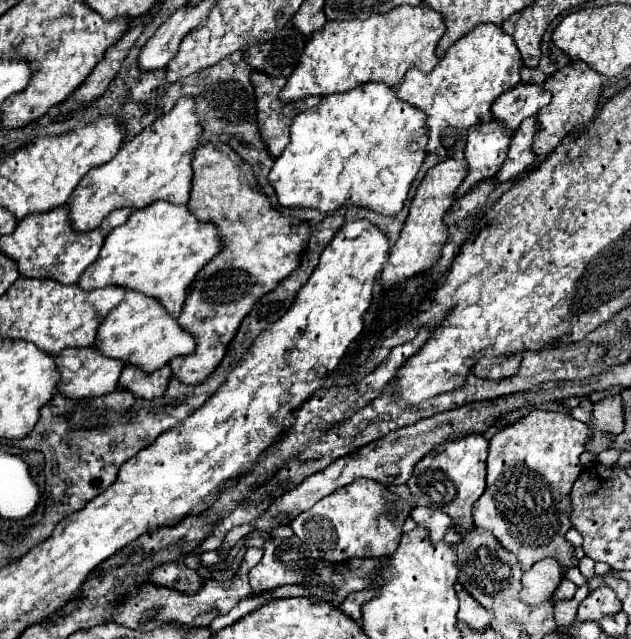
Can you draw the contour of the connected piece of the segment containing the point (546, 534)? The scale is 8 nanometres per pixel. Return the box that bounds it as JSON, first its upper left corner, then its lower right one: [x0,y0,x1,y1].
[473,409,589,571]

